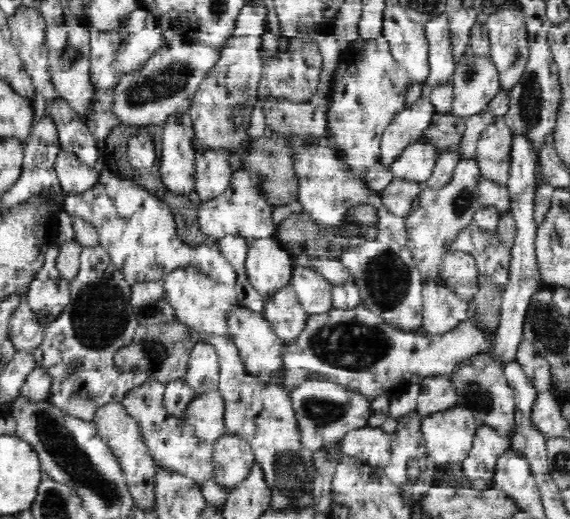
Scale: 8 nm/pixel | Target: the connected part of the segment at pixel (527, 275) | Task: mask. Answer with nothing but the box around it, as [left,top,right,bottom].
[492,135,546,363]

